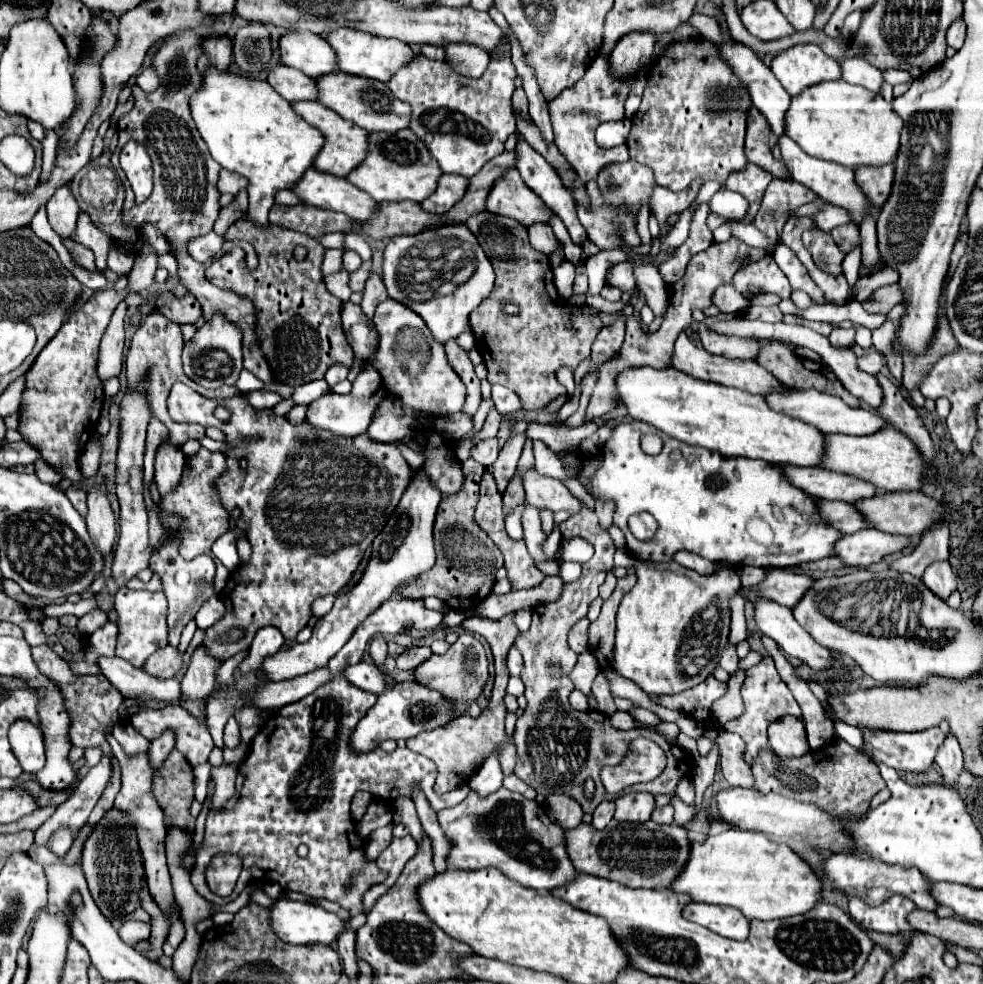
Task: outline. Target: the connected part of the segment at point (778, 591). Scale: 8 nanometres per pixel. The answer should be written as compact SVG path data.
M767 570L765 582L749 588L747 598L753 600L755 594L763 594L769 600L775 600L783 606L793 608L793 604L797 604L797 600L805 596L805 588L809 588L813 580L815 578L809 574L793 574L787 570Z

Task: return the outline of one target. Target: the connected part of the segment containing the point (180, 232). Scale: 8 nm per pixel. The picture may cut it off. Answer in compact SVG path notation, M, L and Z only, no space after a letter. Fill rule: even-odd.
M187 30L183 34L169 36L161 46L159 52L153 58L153 66L157 68L161 76L161 84L155 92L141 92L141 88L133 88L133 98L135 106L133 110L119 120L119 144L117 150L111 156L111 164L117 170L117 176L121 178L127 196L125 196L125 206L123 206L123 220L127 228L143 228L145 224L153 224L163 232L163 236L171 244L171 254L175 256L179 264L179 282L197 298L200 305L204 308L203 317L207 320L216 313L221 313L229 322L237 324L241 328L243 336L251 336L251 342L243 342L243 366L253 372L259 380L271 382L273 376L269 372L269 366L261 354L261 348L255 340L255 308L251 300L237 296L235 292L229 290L219 290L215 288L205 276L205 264L199 263L187 252L187 242L191 242L197 236L203 236L211 232L213 222L219 216L219 190L217 190L217 178L221 166L209 156L207 144L201 140L195 122L189 112L189 94L197 88L199 84L199 74L197 74L197 58L201 54L201 40L203 36L195 34L193 30ZM127 142L139 142L147 148L147 154L153 162L153 192L143 204L135 204L133 190L127 182L125 172L119 166L119 154L121 148Z

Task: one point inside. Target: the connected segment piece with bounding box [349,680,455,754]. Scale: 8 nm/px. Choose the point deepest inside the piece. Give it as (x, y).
(403, 712)

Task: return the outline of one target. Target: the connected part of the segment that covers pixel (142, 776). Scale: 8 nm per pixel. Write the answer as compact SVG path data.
M109 734L109 744L121 764L121 790L115 798L115 804L113 808L121 808L121 812L125 812L131 820L133 820L133 830L137 834L137 840L139 840L139 846L141 846L141 852L143 852L143 858L145 858L145 872L147 872L147 882L149 882L149 892L151 896L155 898L155 902L159 904L163 916L169 920L169 932L167 932L167 938L165 938L165 944L163 944L163 954L165 956L173 956L173 952L177 950L177 946L183 942L185 938L185 928L181 924L181 914L175 906L175 896L173 896L173 886L171 886L171 876L169 876L169 870L167 870L167 862L165 862L165 824L163 824L163 812L161 812L161 806L157 804L155 796L153 796L153 770L149 766L149 760L147 760L147 754L139 754L139 756L133 756L133 758L127 758L121 750L121 746L117 744L117 740Z

